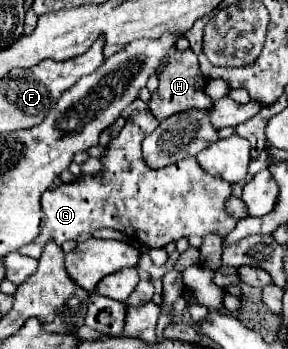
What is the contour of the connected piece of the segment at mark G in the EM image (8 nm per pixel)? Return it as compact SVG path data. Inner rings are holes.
M151 112L133 114L121 134L109 142L107 152L101 158L105 164L103 176L83 176L73 184L61 184L43 192L41 206L45 212L45 228L37 242L43 244L47 238L53 238L57 244L63 244L67 240L77 240L81 234L89 236L101 228L119 230L149 248L163 248L169 242L189 236L227 236L239 222L225 210L225 202L231 196L229 182L203 172L195 158L185 158L181 164L161 170L151 170L143 162L141 142L157 124L159 122Z

